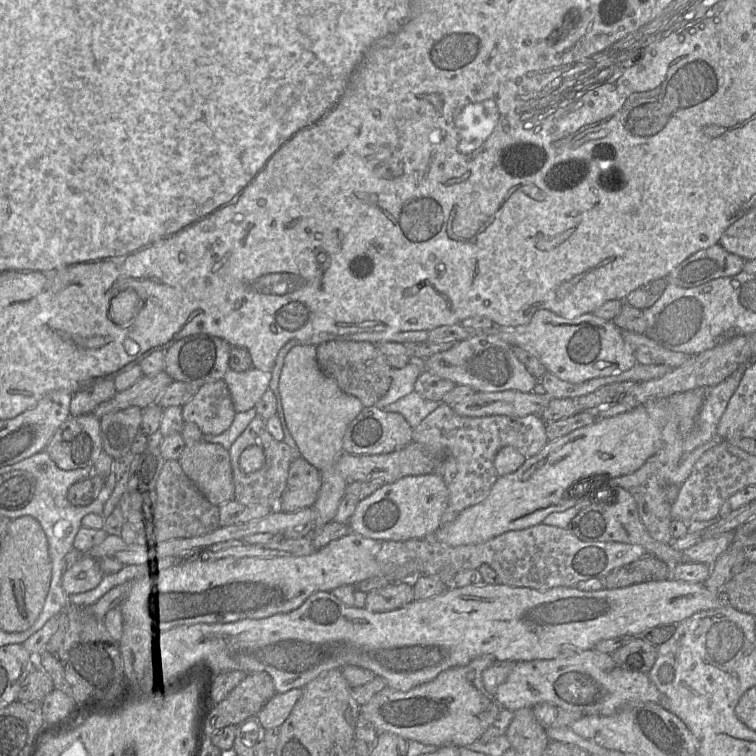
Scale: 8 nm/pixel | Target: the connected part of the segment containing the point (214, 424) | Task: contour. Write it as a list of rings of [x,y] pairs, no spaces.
[[[224,380],[202,386],[194,397],[182,406],[185,423],[195,423],[204,435],[220,435],[228,430],[236,411]]]

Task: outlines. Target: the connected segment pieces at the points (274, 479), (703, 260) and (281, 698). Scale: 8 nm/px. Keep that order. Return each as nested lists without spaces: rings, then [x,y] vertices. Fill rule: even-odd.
[[[256,415],[228,451],[235,485],[234,500],[244,505],[262,504],[277,508],[286,488],[290,464],[296,457],[299,457],[298,450],[293,450],[283,441],[275,440],[267,430],[266,421]],[[250,446],[259,446],[263,449],[265,464],[258,471],[246,474],[239,466],[239,458],[242,452]]]
[[[719,243],[700,250],[678,266],[666,277],[667,284],[693,288],[722,277],[742,272],[746,260],[726,251]]]
[[[302,688],[276,693],[257,714],[265,729],[280,727],[303,694]]]

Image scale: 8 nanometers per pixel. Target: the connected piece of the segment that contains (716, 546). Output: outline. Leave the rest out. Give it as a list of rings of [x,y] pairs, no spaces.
[[[728,531],[714,538],[700,541],[682,551],[682,561],[707,564],[712,567],[716,560],[731,546],[734,539],[735,531]]]

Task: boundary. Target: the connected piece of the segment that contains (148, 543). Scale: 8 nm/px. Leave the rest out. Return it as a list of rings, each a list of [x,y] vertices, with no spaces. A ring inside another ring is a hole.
[[[167,460],[163,465],[161,473],[156,483],[155,491],[158,497],[158,505],[153,517],[145,522],[143,527],[135,533],[135,542],[139,548],[149,548],[168,544],[177,539],[194,538],[214,532],[220,528],[219,506],[211,504],[206,497],[198,490],[194,483],[184,473],[179,460]]]

